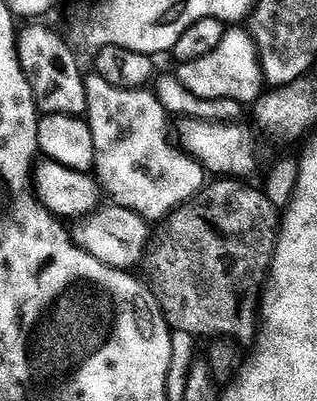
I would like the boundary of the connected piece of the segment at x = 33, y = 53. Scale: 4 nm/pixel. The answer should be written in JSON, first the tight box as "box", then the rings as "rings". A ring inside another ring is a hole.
{"box":[18,27,88,117],"rings":[[[29,27],[27,29],[22,28],[20,33],[18,34],[18,55],[20,57],[21,67],[32,77],[34,84],[34,92],[38,97],[38,107],[42,114],[66,114],[66,115],[75,115],[78,117],[83,117],[88,114],[88,95],[86,95],[86,87],[85,87],[85,77],[83,71],[79,69],[79,63],[77,61],[77,57],[74,51],[69,47],[68,43],[61,39],[55,32],[48,32],[43,27]]]}

